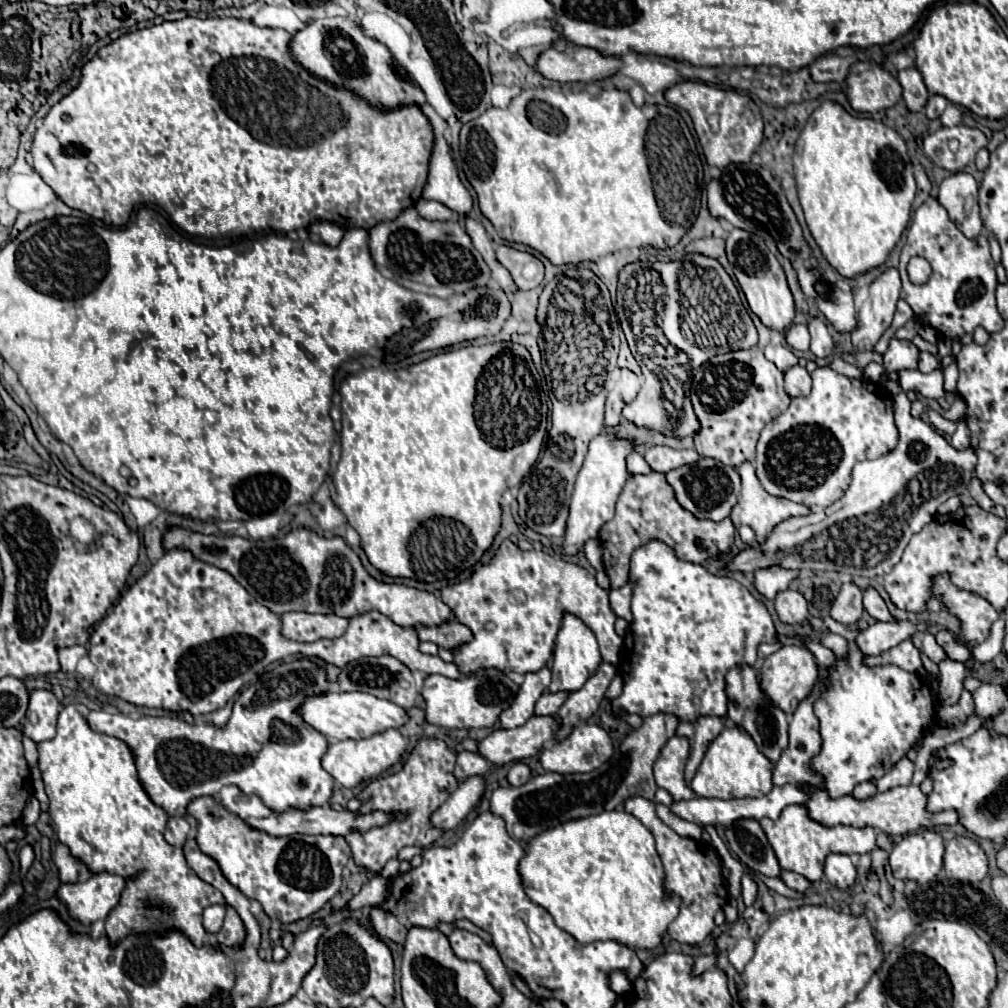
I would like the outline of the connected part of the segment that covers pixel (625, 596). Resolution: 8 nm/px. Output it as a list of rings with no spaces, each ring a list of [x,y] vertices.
[[[630,584],[610,590],[610,604],[620,618],[630,622]]]

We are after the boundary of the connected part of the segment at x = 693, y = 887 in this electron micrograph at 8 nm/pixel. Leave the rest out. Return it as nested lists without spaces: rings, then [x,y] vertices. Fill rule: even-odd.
[[[634,796],[624,802],[626,812],[632,812],[656,838],[656,850],[662,858],[664,864],[664,888],[672,896],[680,898],[680,914],[676,920],[668,926],[668,934],[672,940],[680,944],[702,944],[714,930],[714,914],[720,910],[720,888],[726,886],[726,880],[722,876],[722,860],[716,854],[716,850],[710,844],[702,844],[692,838],[682,838],[676,834],[670,826],[666,826],[658,816],[656,816],[656,804]]]

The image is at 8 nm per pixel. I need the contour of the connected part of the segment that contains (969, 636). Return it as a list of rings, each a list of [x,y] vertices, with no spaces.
[[[936,576],[932,584],[934,596],[944,602],[950,614],[962,622],[962,642],[972,648],[988,638],[992,622],[1000,616],[998,610],[984,598],[956,588],[946,576]]]

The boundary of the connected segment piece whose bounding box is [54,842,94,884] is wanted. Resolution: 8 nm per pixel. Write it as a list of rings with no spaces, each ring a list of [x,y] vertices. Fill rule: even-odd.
[[[56,842],[56,850],[54,850],[54,862],[58,866],[58,876],[60,882],[86,882],[92,874],[92,870],[78,862],[78,858],[74,858],[68,850],[68,846],[62,846],[62,842]]]

